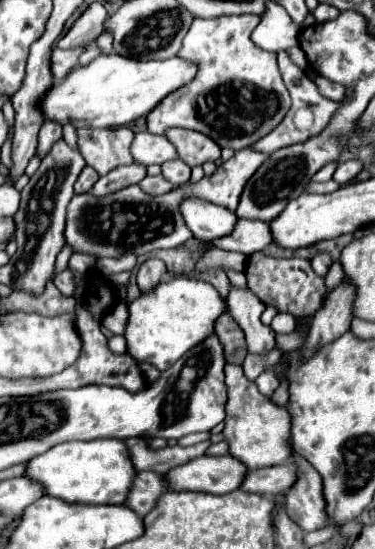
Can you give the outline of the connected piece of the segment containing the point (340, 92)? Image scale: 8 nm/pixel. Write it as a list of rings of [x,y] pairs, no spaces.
[[[318,77],[316,85],[322,91],[322,95],[326,95],[332,101],[342,101],[346,97],[346,89],[340,83],[334,83],[334,81],[326,79],[326,77]]]

